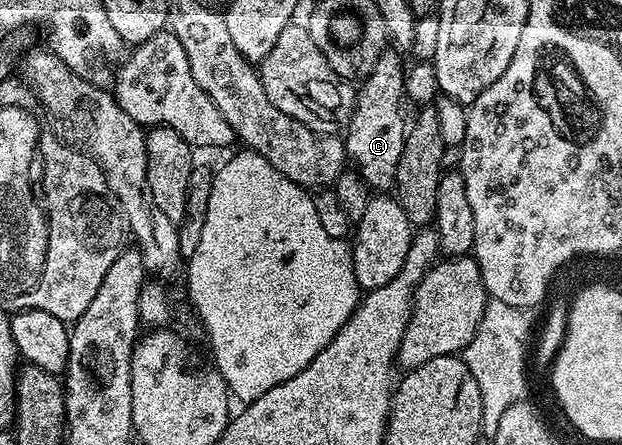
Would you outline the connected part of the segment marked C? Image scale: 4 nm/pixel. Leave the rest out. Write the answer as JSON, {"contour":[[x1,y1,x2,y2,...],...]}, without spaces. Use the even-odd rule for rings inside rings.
{"contour":[[384,50,377,58,377,66,368,76,364,76,358,85,355,93,355,109,351,115,351,120,345,129,345,147,350,163,357,169,359,176,371,190,390,189,394,182,395,167,401,159,401,150,405,146,408,130,408,121,403,121,403,104,405,97,403,94,403,77,405,75,405,64,402,64,400,53,394,50]]}

